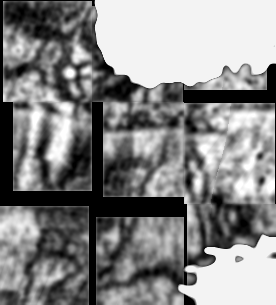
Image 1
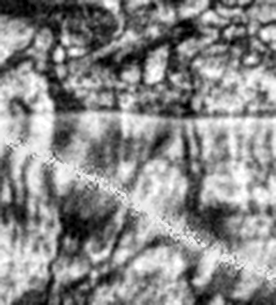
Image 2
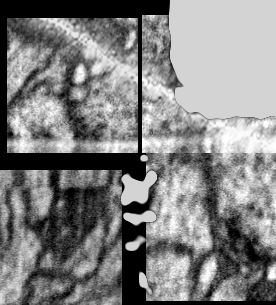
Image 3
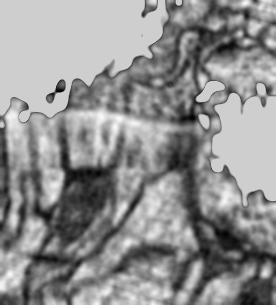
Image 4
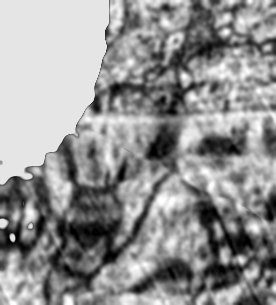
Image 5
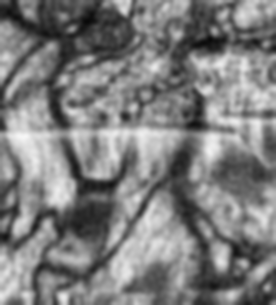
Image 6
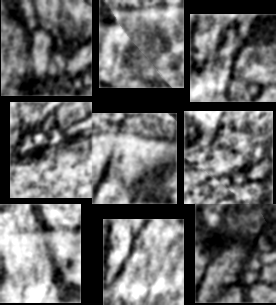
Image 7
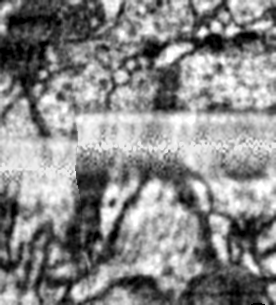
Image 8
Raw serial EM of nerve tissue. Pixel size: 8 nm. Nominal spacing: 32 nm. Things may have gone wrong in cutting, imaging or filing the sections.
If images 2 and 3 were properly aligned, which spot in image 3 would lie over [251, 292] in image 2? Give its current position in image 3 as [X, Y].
[250, 286]

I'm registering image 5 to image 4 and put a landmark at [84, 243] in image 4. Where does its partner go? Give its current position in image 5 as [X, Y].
[100, 252]

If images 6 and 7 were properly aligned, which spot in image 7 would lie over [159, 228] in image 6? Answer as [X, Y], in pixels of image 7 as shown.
[171, 241]

